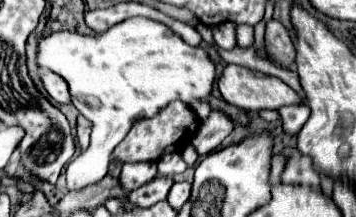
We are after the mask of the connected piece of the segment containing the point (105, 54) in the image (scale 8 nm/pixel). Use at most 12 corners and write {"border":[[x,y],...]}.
{"border":[[133,17],[39,41],[93,123],[69,191],[107,175],[135,121],[171,101],[211,111],[215,65]]}

